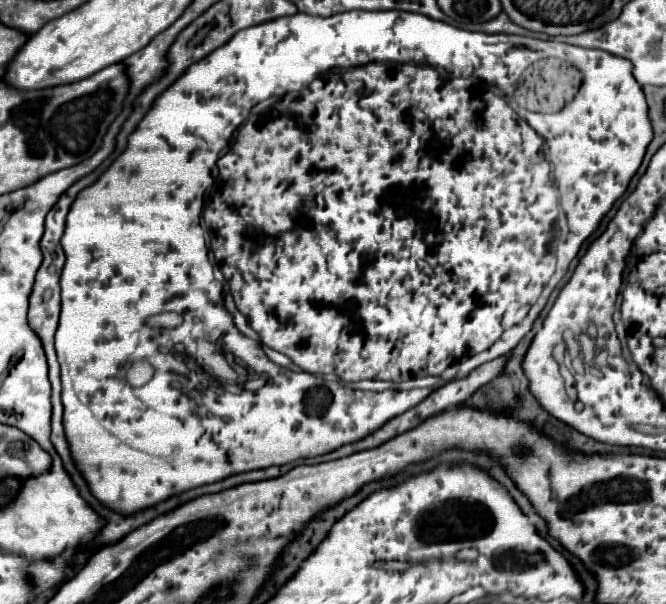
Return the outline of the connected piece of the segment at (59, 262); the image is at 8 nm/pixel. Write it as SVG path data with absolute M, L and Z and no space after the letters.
M136 101L136 107L134 107L134 113L128 117L128 121L124 123L124 127L122 127L122 131L120 131L120 135L118 135L118 139L116 139L116 151L96 169L96 171L92 171L90 175L86 175L84 179L80 179L80 181L76 181L62 197L60 197L60 201L52 207L52 211L48 213L48 217L46 217L46 231L44 231L44 237L42 237L42 249L44 249L44 261L42 261L42 265L40 265L40 269L38 269L38 275L36 275L36 283L34 283L34 291L32 291L32 295L30 295L30 309L28 309L28 323L30 323L30 327L36 331L36 335L42 339L42 345L44 345L44 351L46 351L46 359L48 359L48 367L50 367L50 383L52 383L52 443L54 443L54 447L56 447L56 451L60 453L60 457L62 459L72 459L72 455L70 455L70 445L68 445L68 439L66 439L66 435L64 435L64 427L62 427L62 403L60 403L60 375L58 375L58 361L56 361L56 353L54 353L54 331L56 331L56 325L58 325L58 313L60 313L60 285L58 285L58 281L60 281L60 273L62 273L62 267L64 267L64 251L62 251L62 245L60 245L60 237L62 237L62 233L64 233L64 223L66 223L66 215L68 215L68 209L70 209L70 205L72 205L72 201L76 199L76 195L84 189L84 187L88 187L88 185L92 185L110 165L112 165L112 161L126 149L126 145L128 145L128 137L132 135L132 131L136 129L136 125L142 121L142 117L144 117L144 107Z

